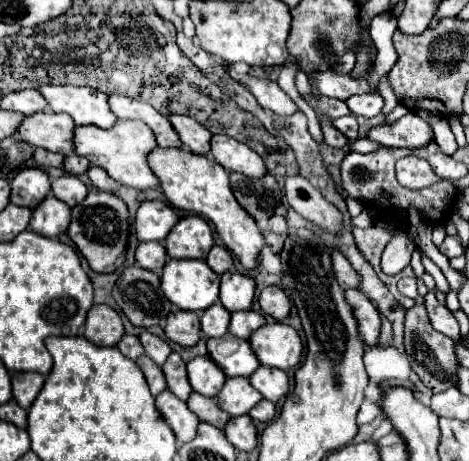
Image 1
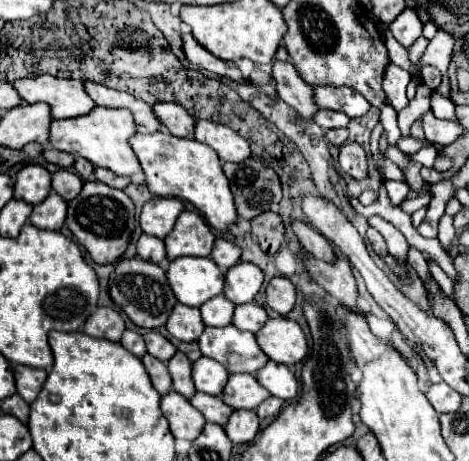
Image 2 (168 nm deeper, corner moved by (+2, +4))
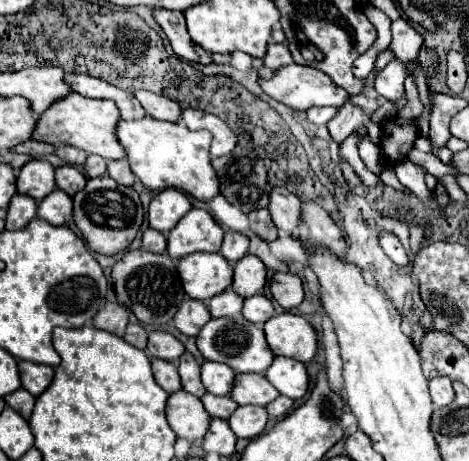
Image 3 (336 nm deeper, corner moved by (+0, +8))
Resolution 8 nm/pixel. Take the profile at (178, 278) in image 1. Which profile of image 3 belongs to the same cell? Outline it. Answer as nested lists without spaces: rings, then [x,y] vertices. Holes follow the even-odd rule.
[[[189,254],[177,266],[185,292],[195,300],[209,300],[227,290],[233,280],[233,266],[221,254]]]

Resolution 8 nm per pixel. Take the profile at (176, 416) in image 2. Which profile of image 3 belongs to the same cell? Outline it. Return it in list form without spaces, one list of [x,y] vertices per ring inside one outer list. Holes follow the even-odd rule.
[[[179,390],[167,398],[167,422],[173,432],[189,442],[203,438],[209,428],[209,412],[201,400],[185,390]]]

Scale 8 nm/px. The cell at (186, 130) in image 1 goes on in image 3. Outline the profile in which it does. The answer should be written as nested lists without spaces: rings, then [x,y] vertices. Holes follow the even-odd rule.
[[[139,90],[135,92],[135,98],[143,104],[143,108],[147,110],[147,114],[151,118],[157,120],[165,120],[165,122],[177,122],[181,118],[181,106],[169,98],[163,98],[159,94],[151,94],[147,90]]]

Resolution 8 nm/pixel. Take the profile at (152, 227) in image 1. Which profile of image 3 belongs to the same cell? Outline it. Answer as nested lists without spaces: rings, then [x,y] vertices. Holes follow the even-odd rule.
[[[167,188],[167,190],[161,190],[149,204],[149,212],[147,212],[147,218],[149,218],[149,226],[163,232],[163,234],[169,234],[169,230],[191,210],[191,202],[189,198],[175,190],[175,188]]]

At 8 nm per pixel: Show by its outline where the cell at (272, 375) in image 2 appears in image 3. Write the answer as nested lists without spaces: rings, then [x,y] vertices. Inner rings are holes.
[[[279,356],[273,360],[271,368],[265,372],[267,380],[283,394],[293,400],[299,400],[307,394],[309,376],[303,362]]]

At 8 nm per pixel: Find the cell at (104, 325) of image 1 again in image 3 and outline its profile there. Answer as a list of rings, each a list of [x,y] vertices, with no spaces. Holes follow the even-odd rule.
[[[107,302],[93,318],[93,326],[105,332],[111,332],[115,336],[125,334],[125,326],[129,322],[129,312],[125,306],[117,302]]]

